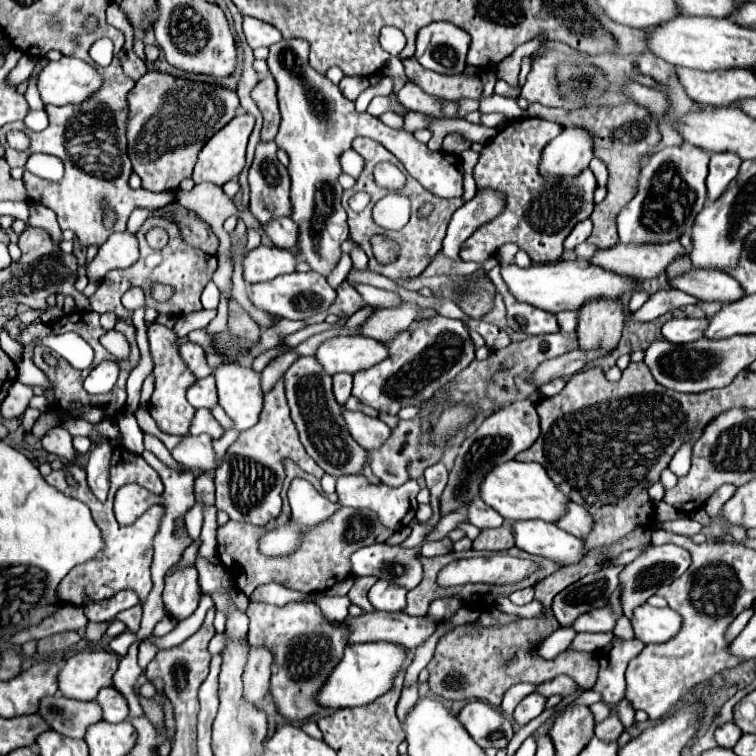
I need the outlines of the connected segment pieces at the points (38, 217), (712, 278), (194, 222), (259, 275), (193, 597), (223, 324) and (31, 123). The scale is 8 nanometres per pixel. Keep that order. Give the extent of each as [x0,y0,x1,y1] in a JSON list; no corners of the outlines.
[[29,203,63,245],[669,267,745,303],[171,207,219,255],[243,245,295,283],[163,567,201,621],[207,293,228,335],[25,109,47,131]]

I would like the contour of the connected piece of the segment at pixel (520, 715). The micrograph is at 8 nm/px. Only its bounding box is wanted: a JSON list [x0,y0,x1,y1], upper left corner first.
[513,693,547,725]

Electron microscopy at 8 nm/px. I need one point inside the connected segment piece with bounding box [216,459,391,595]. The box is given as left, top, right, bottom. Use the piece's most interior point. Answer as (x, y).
(322, 559)

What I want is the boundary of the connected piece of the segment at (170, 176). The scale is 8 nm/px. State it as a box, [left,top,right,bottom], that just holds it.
[127,71,239,191]

